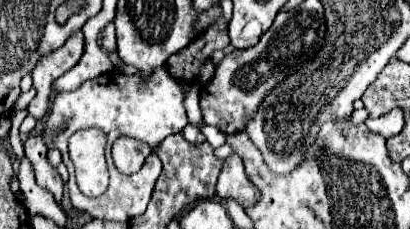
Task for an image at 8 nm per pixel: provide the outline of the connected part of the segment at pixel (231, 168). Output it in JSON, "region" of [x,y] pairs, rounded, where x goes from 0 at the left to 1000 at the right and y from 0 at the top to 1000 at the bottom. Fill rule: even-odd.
{"region":[[[563,668],[549,712],[544,738],[534,755],[534,790],[529,790],[529,843],[534,860],[573,860],[593,904],[612,904],[612,886],[627,886],[632,869],[632,834],[627,817],[617,817],[617,799],[607,799],[598,747],[593,747],[593,703],[578,668]]]}

